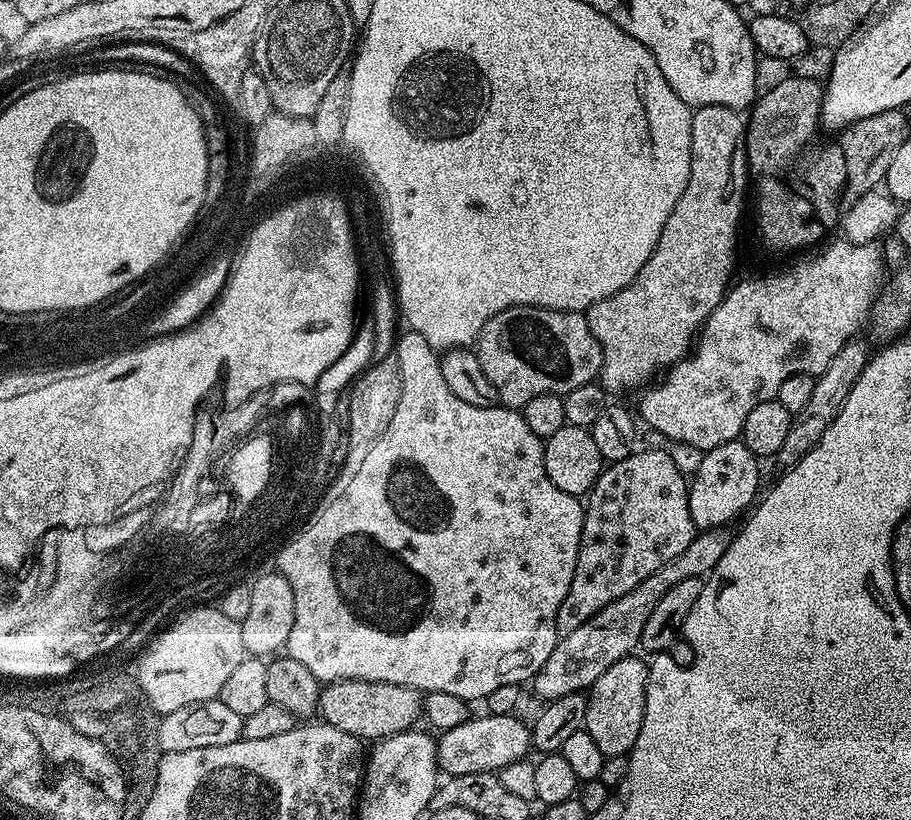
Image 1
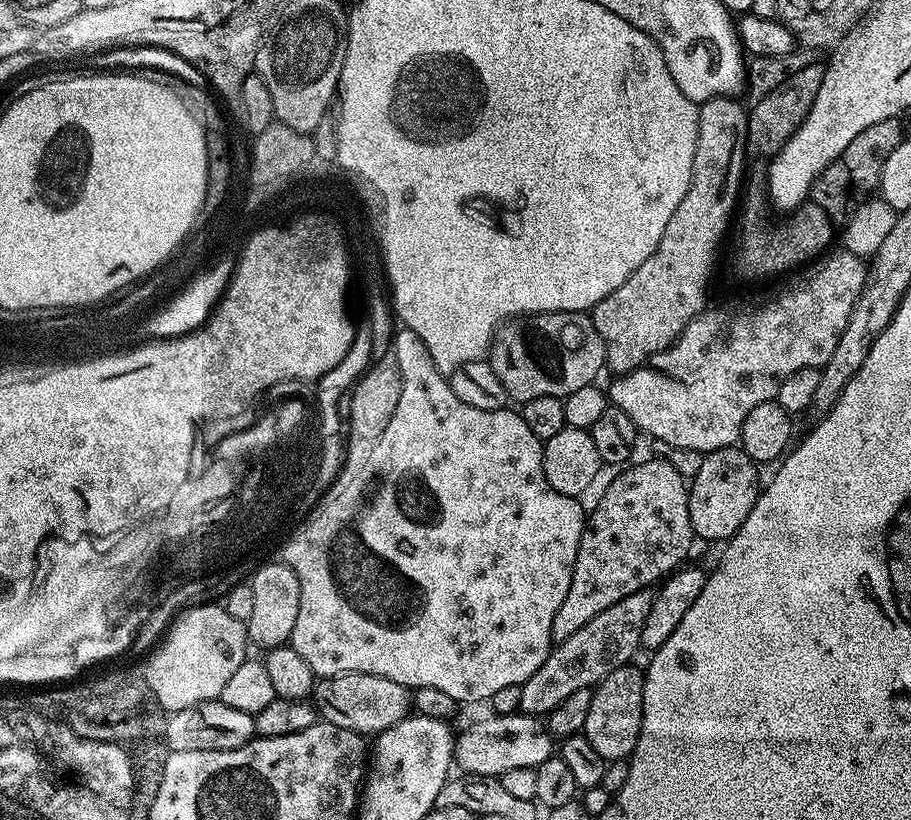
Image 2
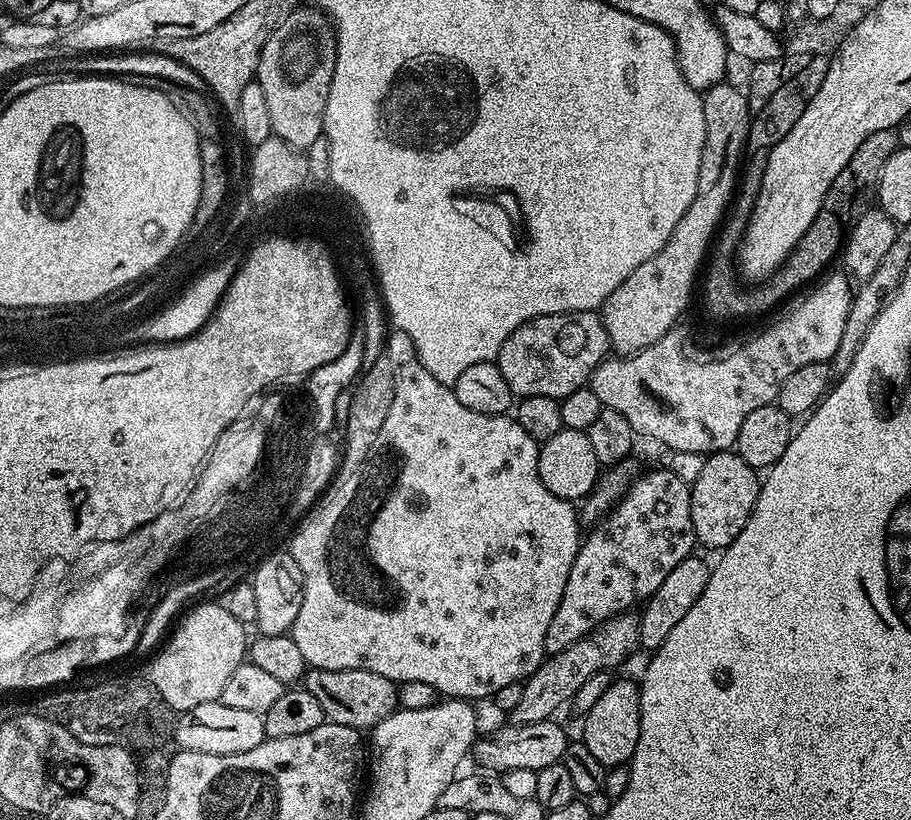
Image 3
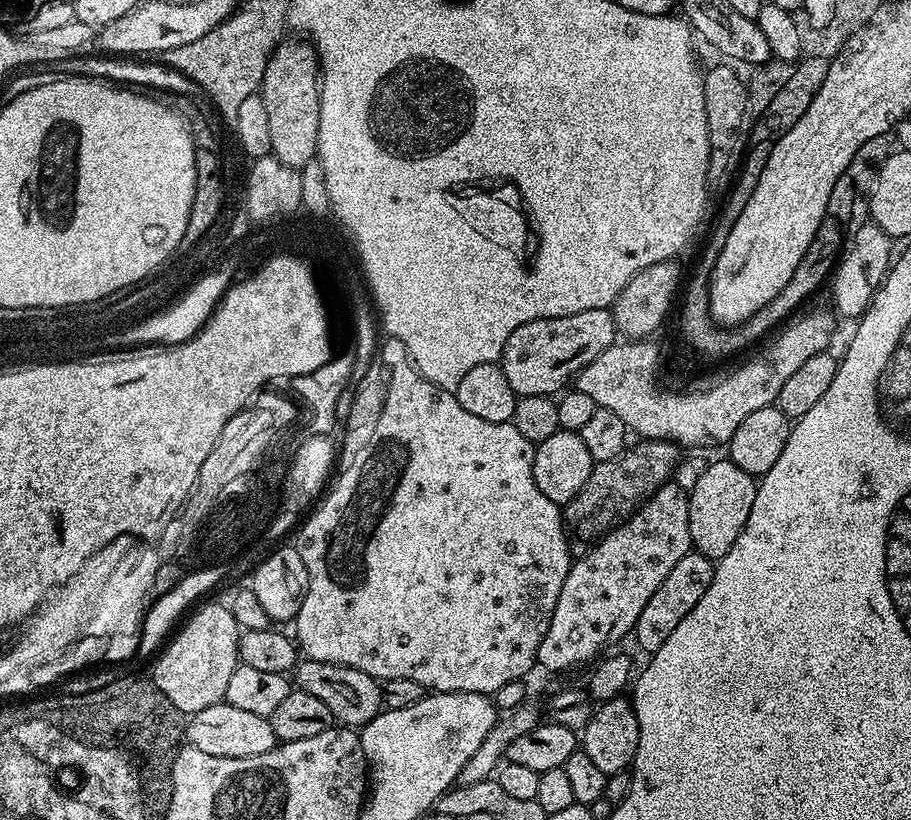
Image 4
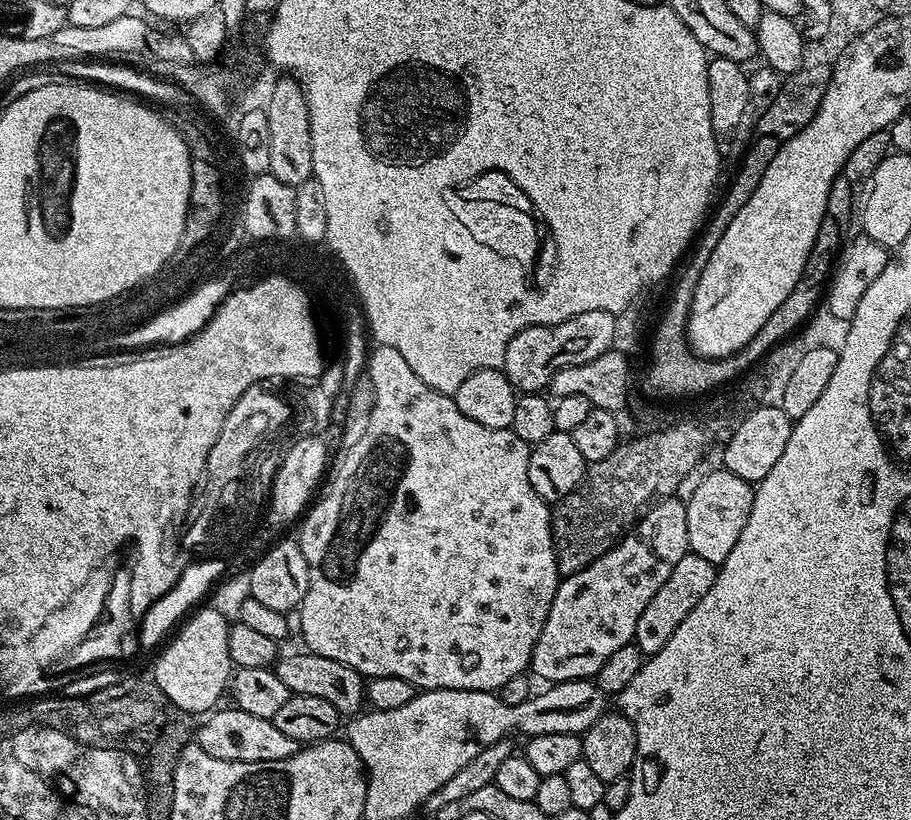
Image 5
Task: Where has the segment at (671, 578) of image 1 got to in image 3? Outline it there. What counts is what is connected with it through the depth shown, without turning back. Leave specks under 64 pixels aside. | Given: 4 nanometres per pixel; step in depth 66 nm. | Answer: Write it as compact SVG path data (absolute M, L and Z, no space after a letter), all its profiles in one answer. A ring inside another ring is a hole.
M632 610L621 612L619 616L597 626L589 636L583 636L574 646L551 653L540 669L523 681L522 699L514 710L506 713L507 719L514 724L533 724L553 719L557 715L556 708L571 702L576 697L578 686L582 686L586 678L594 678L594 674L599 672L616 670L632 651L639 648L640 617Z

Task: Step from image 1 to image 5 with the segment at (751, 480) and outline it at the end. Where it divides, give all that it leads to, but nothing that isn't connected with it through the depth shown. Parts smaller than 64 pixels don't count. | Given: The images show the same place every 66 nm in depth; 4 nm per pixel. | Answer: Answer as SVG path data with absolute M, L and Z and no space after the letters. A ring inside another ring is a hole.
M723 466L713 467L702 478L698 490L686 501L686 534L688 535L688 547L698 558L706 558L706 562L719 566L726 562L730 550L734 550L734 542L742 535L742 529L746 527L746 518L750 518L750 510L754 506L756 497L753 485L747 480L738 478L738 474L730 474Z

